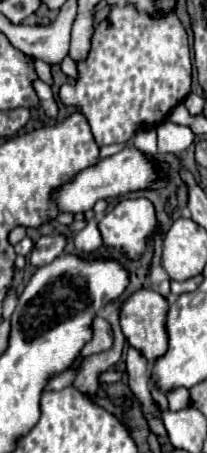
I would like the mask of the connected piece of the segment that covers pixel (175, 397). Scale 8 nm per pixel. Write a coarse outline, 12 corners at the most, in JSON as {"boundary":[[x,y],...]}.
{"boundary":[[176,388],[168,394],[172,410],[190,406],[190,392]]}

